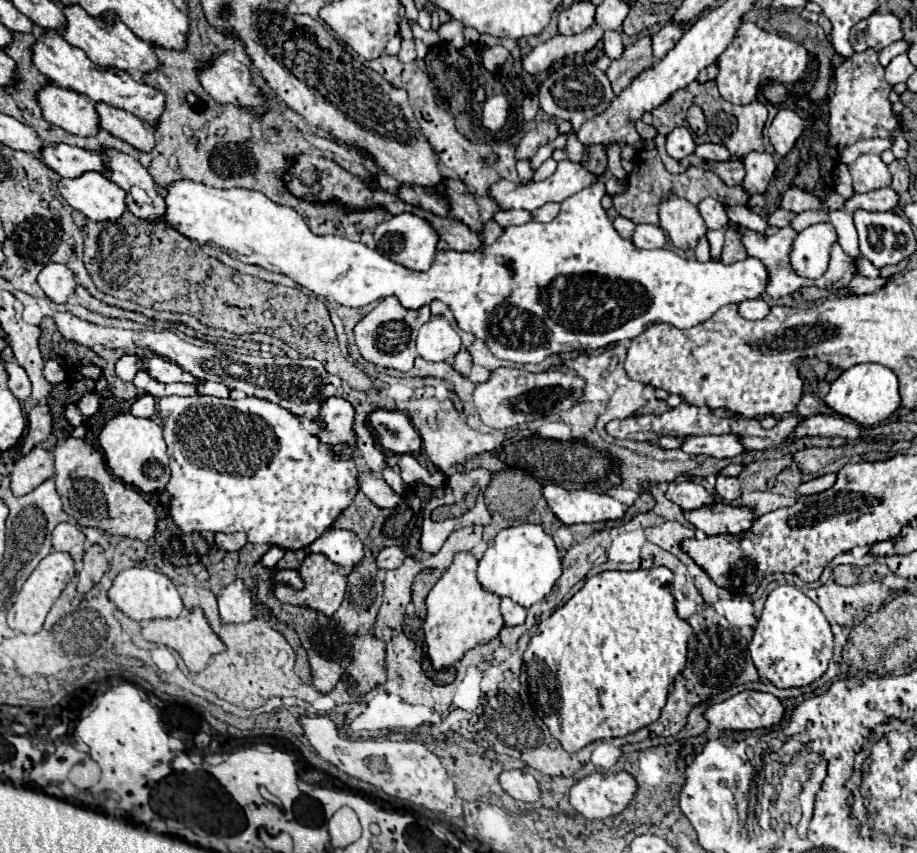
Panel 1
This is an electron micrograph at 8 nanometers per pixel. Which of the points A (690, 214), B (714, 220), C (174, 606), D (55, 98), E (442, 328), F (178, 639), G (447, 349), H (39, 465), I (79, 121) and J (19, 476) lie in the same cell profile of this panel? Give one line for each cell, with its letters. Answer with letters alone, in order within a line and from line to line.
A
B
C
D I
E G
F
H J

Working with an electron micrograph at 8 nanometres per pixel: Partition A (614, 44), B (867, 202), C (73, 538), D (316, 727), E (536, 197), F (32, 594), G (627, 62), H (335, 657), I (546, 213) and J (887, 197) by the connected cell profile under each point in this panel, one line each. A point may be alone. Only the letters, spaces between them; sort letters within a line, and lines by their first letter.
A
B J
C
D
E
F
G
H
I

